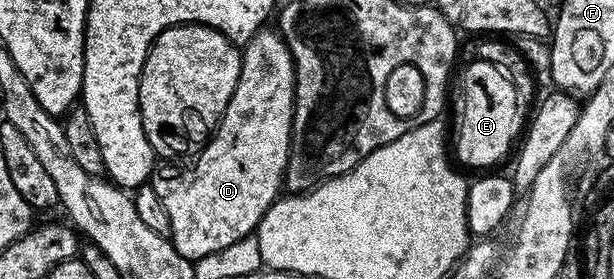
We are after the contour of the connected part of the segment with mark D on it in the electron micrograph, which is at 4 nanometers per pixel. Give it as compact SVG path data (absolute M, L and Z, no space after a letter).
M263 30L257 32L244 46L242 52L242 69L240 70L239 81L236 82L235 93L232 94L231 101L228 102L226 112L221 118L221 123L215 129L206 147L197 154L195 164L190 169L177 168L177 163L162 162L157 165L156 171L152 176L152 183L156 194L164 202L164 210L168 210L168 222L170 223L169 241L173 244L176 251L188 261L204 258L204 254L212 254L216 250L224 250L224 246L232 246L240 238L251 235L261 225L262 216L279 199L280 193L284 188L284 177L286 167L290 161L290 139L294 136L294 59L284 42L282 33L277 30Z

